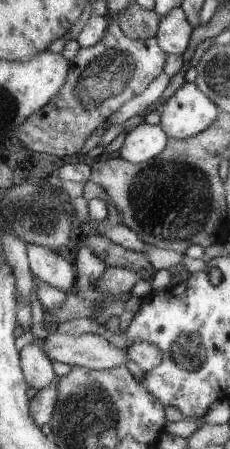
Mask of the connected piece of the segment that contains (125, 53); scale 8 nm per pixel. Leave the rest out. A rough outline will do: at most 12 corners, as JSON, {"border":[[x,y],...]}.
{"border":[[110,21],[63,89],[20,126],[30,151],[68,160],[163,73],[155,36]]}

